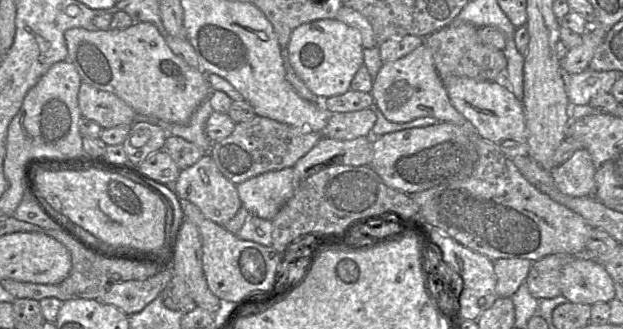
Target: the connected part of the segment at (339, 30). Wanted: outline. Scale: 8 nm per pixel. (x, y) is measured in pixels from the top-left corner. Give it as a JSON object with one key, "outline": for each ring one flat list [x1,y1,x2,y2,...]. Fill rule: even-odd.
{"outline":[[337,18,298,26,291,33,287,48,296,74,319,99,342,95,350,90,355,74,364,64,360,33]]}

